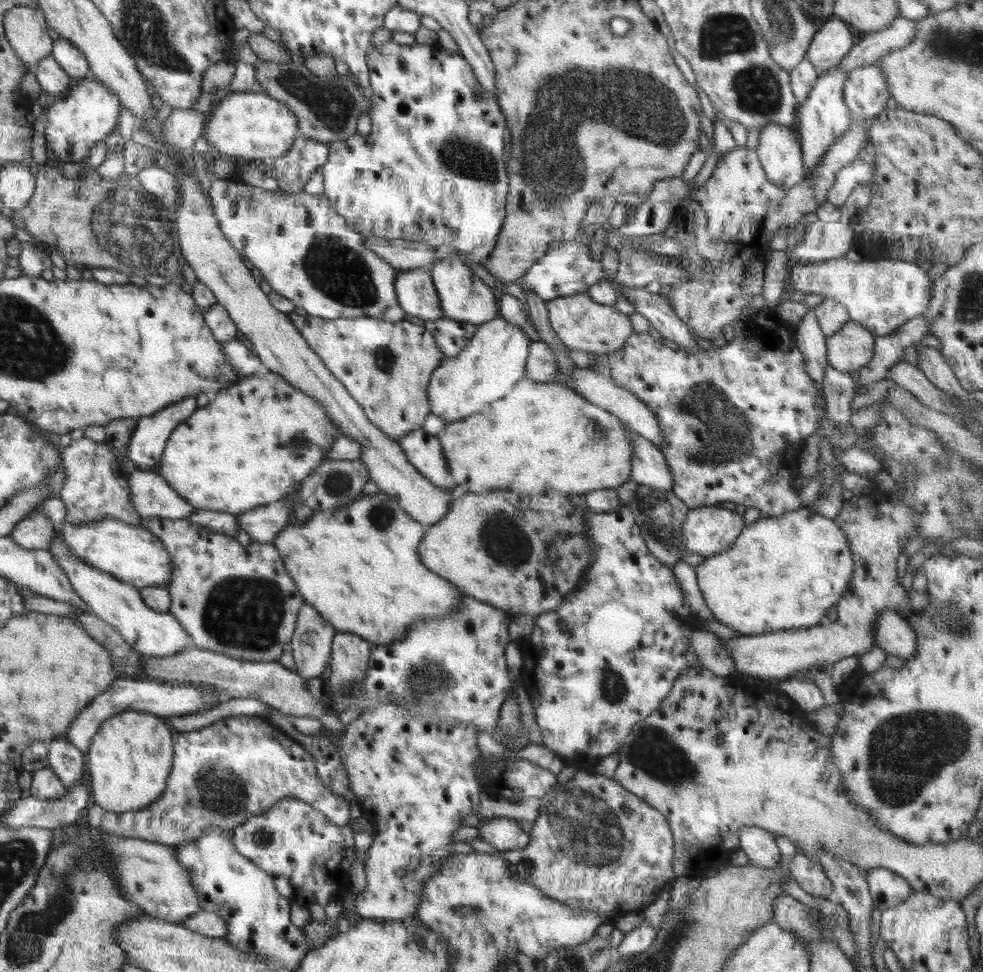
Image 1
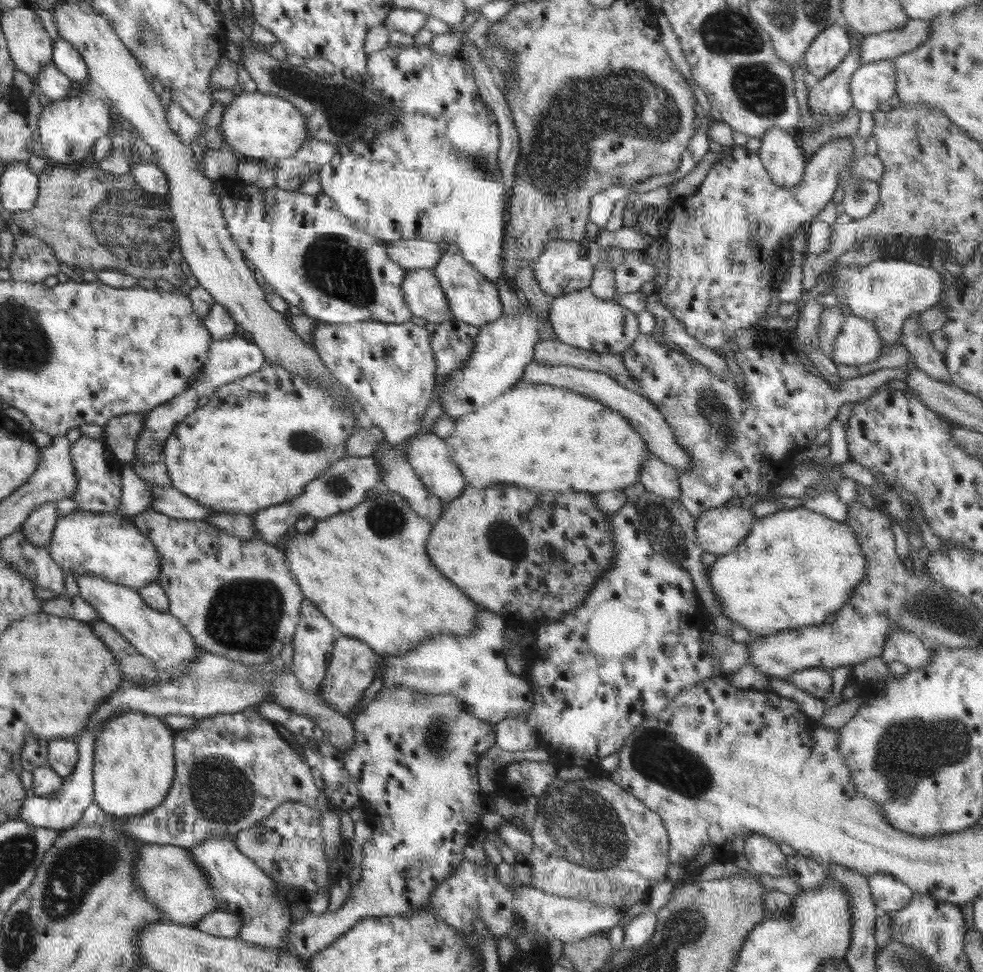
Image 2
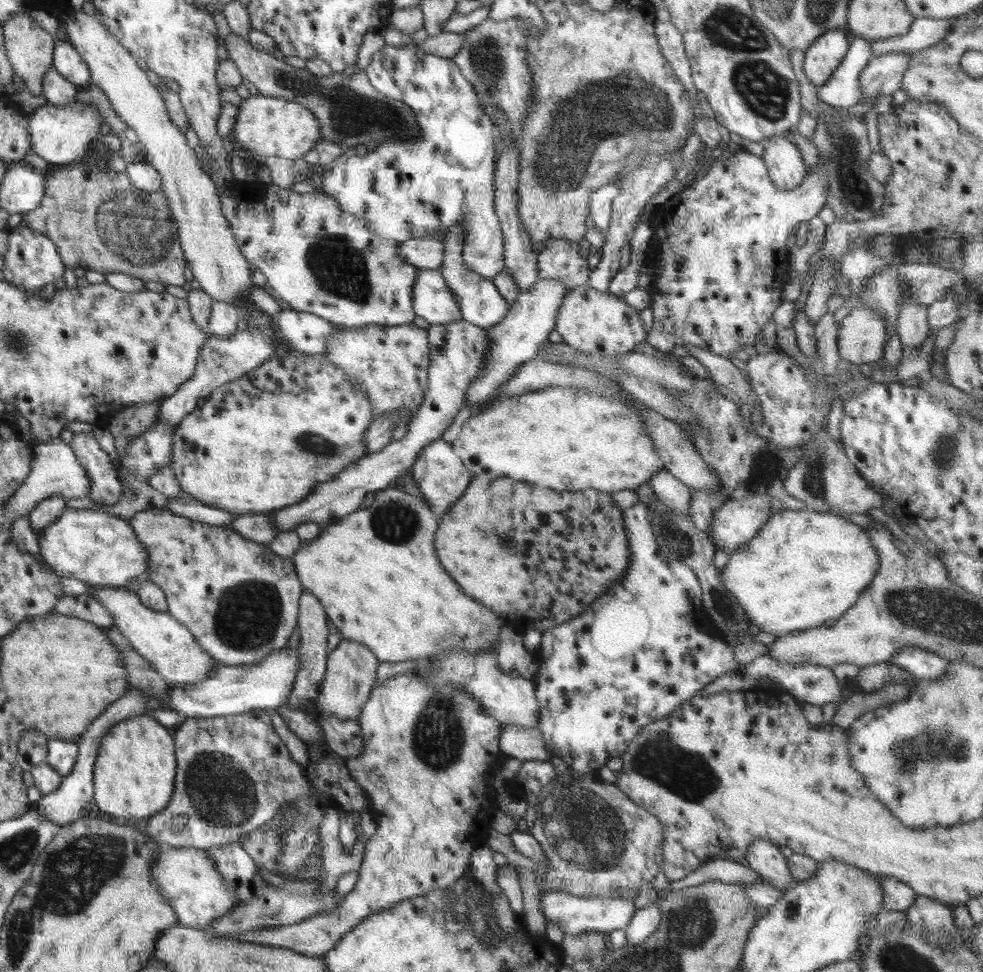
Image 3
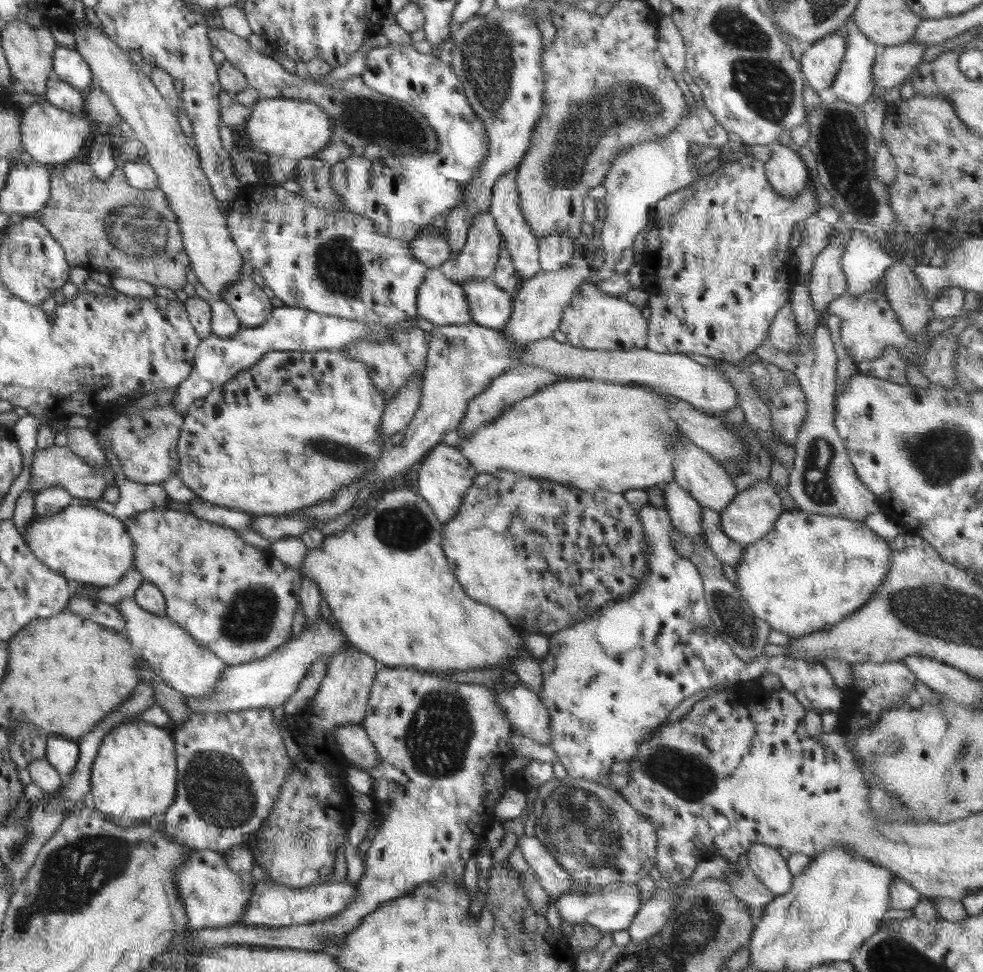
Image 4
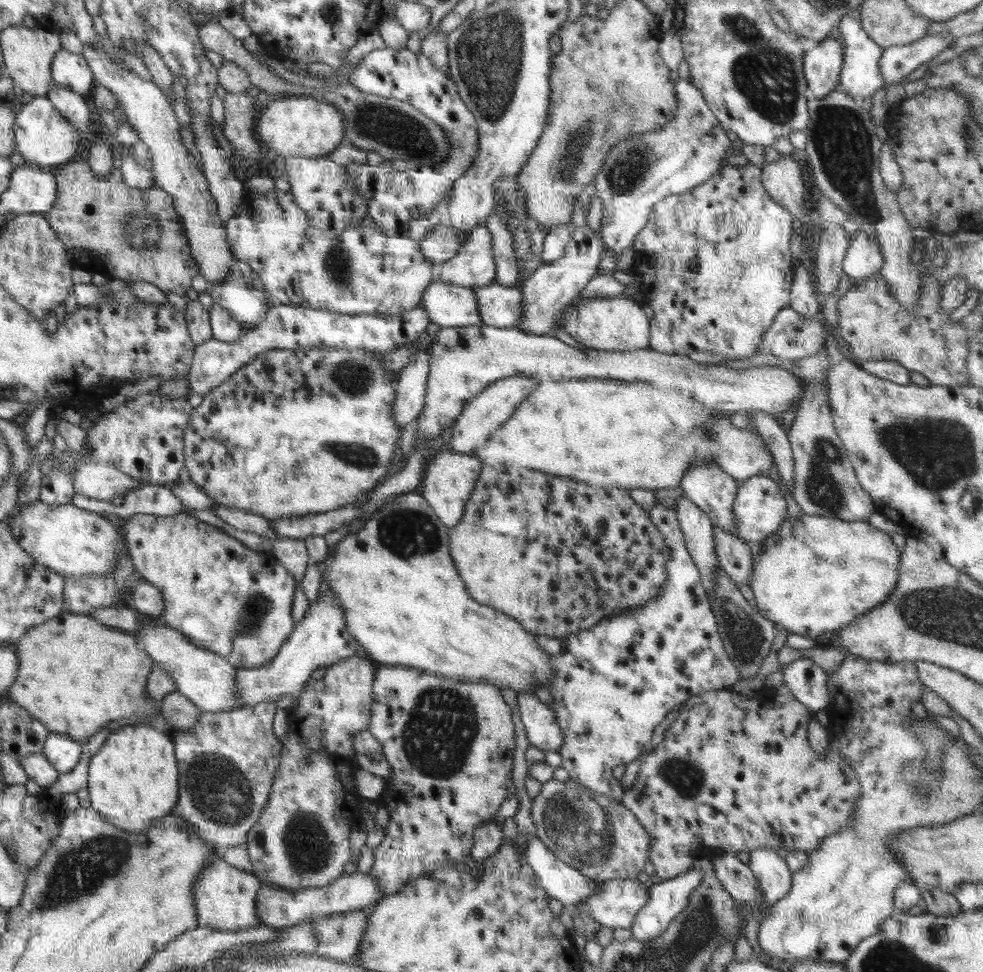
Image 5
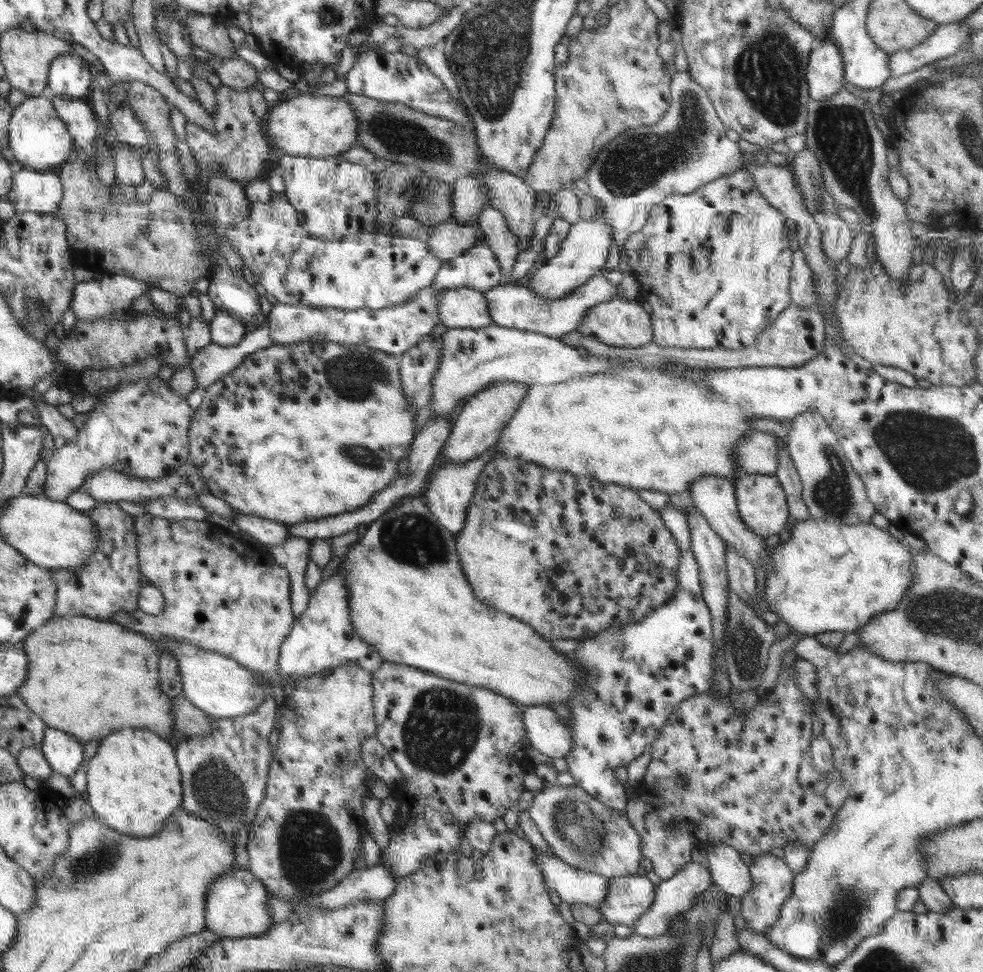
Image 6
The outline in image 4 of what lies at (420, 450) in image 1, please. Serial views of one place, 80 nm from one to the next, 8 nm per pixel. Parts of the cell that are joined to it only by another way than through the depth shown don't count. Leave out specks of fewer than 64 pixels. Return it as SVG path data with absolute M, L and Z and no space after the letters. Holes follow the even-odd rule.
M440 442L434 445L422 459L416 478L418 495L428 502L442 524L447 523L460 510L466 491L472 486L476 475L478 472L458 448Z

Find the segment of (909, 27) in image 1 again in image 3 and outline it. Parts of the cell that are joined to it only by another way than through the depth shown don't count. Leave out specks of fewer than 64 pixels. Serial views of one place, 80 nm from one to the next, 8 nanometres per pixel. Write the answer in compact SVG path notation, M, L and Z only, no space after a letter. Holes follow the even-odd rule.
M917 18L906 34L870 41L871 56L876 58L891 52L911 52L935 45L954 28L954 18Z

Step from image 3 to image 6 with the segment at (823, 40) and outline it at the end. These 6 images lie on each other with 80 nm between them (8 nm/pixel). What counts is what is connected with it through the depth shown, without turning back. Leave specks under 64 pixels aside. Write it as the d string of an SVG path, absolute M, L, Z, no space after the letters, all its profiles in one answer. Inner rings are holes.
M832 40L822 42L808 57L806 76L810 100L821 101L836 96L845 84L843 72L839 48Z

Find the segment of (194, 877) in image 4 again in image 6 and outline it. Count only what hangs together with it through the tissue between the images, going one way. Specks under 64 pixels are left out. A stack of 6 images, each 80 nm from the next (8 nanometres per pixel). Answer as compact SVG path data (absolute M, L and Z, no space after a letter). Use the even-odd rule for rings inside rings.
M242 869L224 871L214 879L205 896L205 928L222 937L262 935L273 926L268 902L268 888L252 872Z

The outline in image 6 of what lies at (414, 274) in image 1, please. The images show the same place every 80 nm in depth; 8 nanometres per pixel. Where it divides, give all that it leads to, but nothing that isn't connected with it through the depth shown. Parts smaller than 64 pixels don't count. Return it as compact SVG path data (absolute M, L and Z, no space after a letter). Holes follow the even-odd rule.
M470 288L442 290L437 309L439 322L447 328L479 329L491 325L486 297L481 291Z

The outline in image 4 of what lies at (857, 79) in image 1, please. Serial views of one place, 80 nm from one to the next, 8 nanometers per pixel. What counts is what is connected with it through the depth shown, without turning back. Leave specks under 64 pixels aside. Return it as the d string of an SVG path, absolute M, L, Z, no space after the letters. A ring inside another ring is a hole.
M911 41L894 46L882 46L873 64L873 85L878 88L898 86L914 67L922 62L922 54L928 47L923 42Z

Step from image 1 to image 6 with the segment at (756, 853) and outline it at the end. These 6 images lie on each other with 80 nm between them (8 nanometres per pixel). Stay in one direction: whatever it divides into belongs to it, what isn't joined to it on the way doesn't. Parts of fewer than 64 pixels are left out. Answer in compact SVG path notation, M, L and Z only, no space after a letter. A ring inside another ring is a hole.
M770 853L753 857L749 871L753 883L750 892L741 897L742 904L739 908L742 918L746 920L746 928L764 933L766 929L769 929L778 920L782 904L792 894L795 873L790 870L784 859L775 857Z

